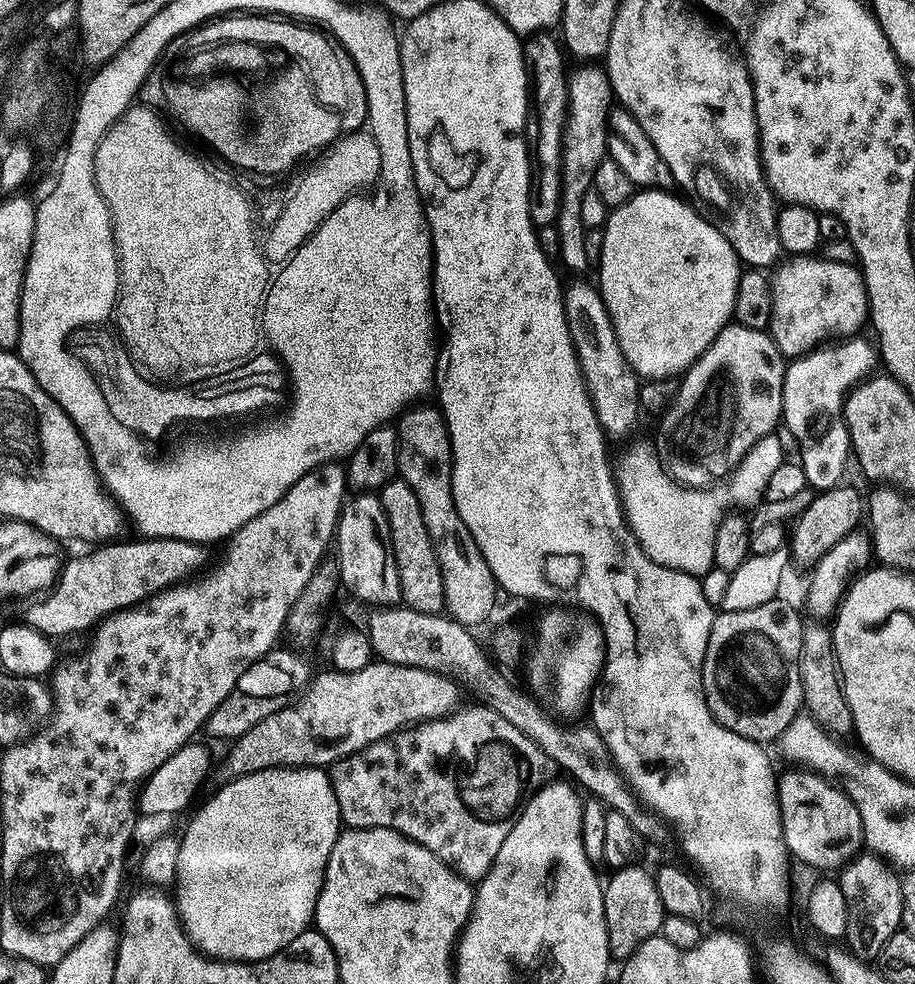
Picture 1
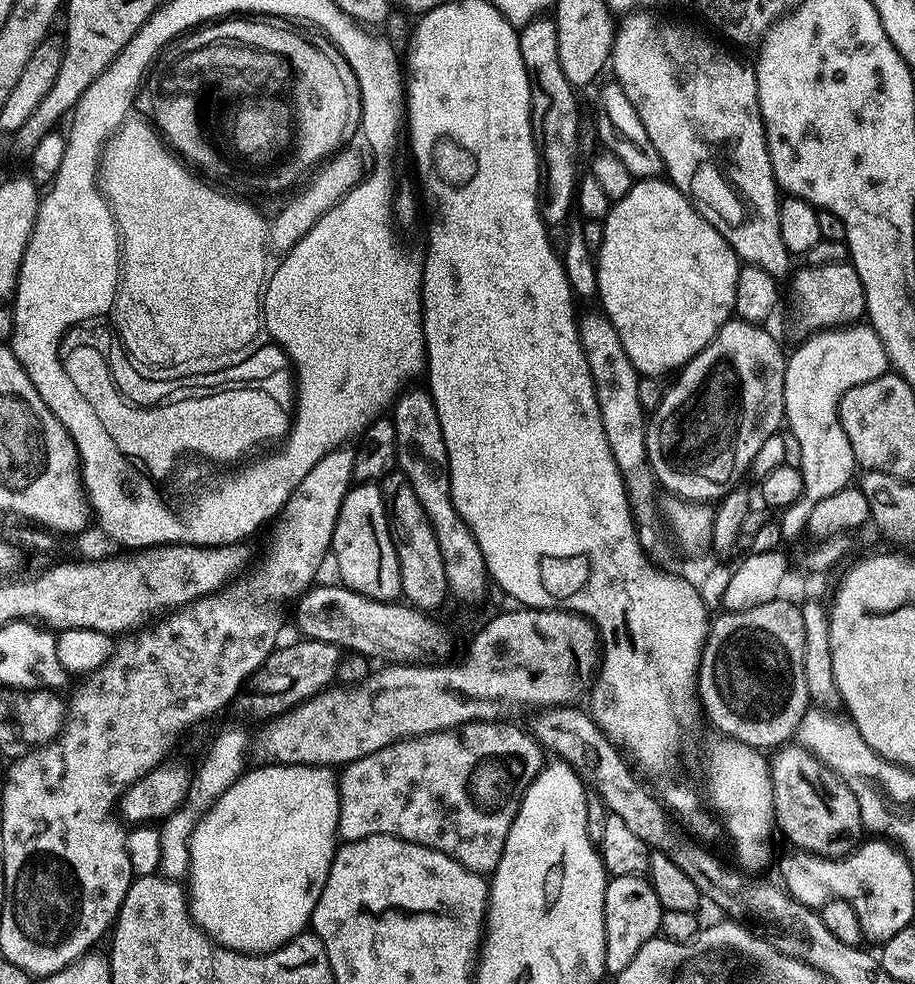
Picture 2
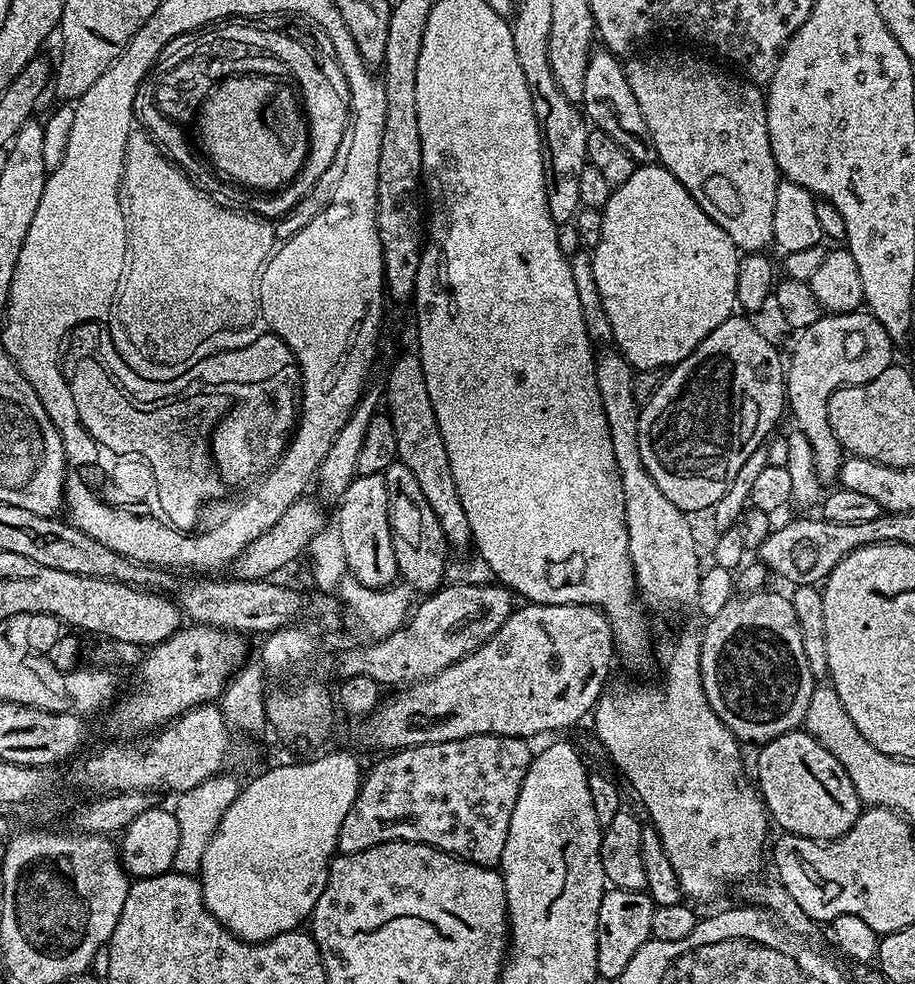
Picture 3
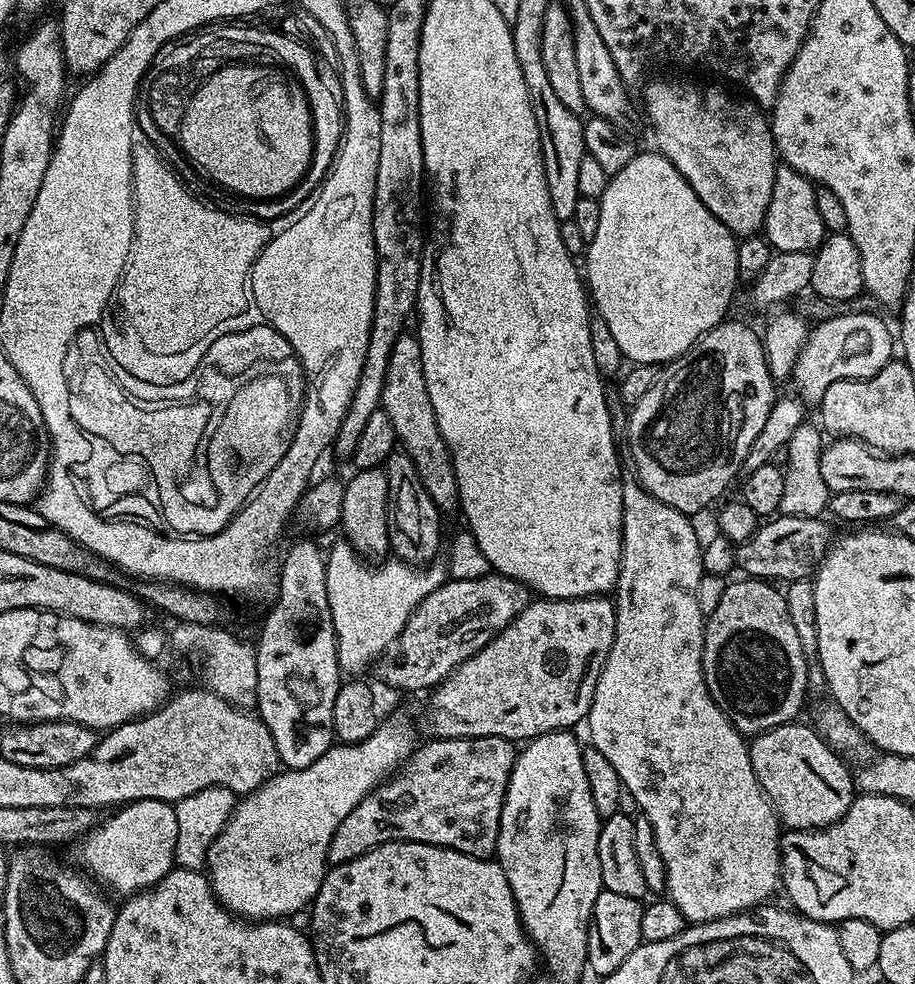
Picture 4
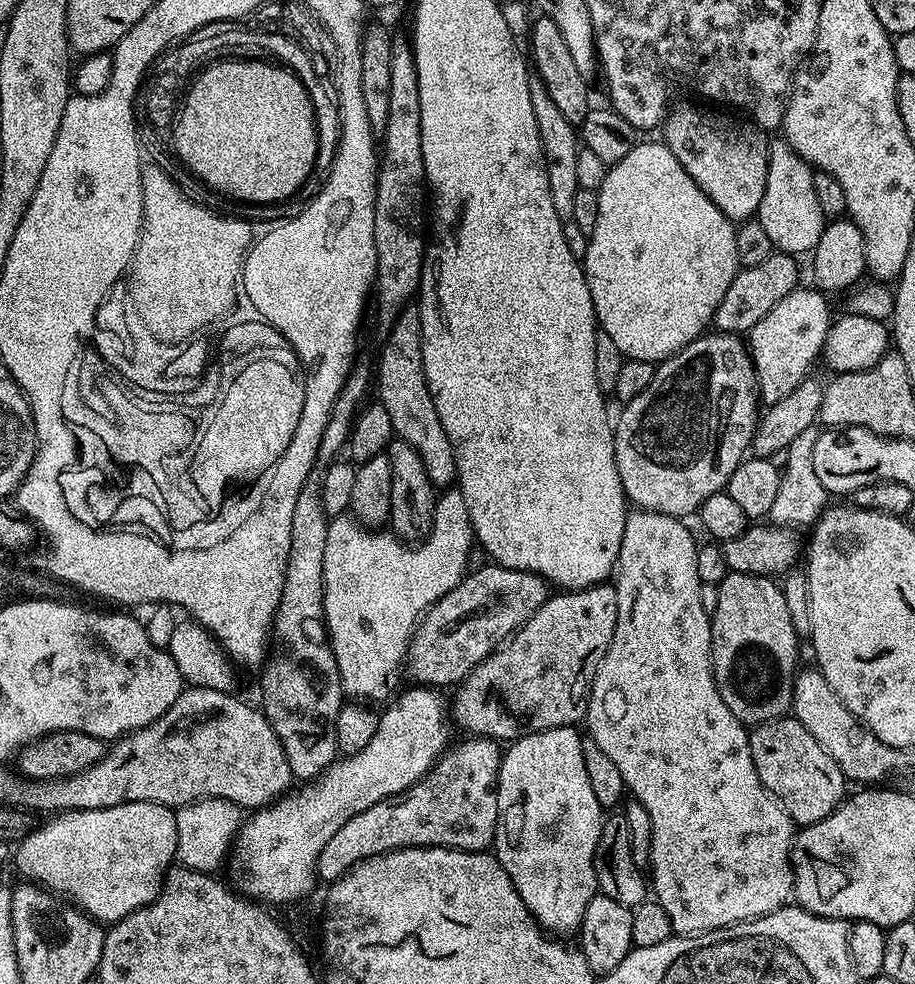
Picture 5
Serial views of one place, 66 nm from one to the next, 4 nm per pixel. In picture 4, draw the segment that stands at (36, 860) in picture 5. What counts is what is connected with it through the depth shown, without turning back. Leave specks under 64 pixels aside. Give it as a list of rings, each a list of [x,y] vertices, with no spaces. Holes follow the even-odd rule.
[[[135,800],[133,804],[117,807],[109,816],[112,817],[109,820],[107,817],[103,822],[97,824],[87,836],[79,841],[80,860],[84,863],[83,871],[95,877],[109,893],[121,892],[121,897],[124,898],[137,892],[148,891],[166,873],[171,872],[176,864],[178,818],[175,807],[166,800]]]

